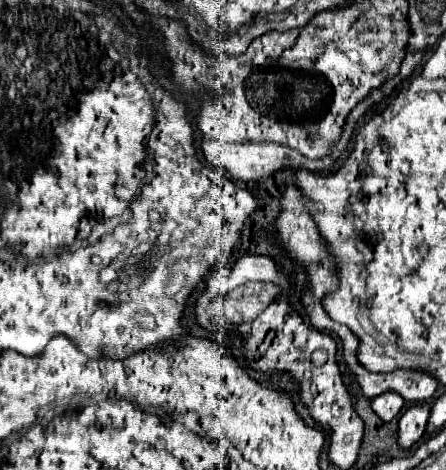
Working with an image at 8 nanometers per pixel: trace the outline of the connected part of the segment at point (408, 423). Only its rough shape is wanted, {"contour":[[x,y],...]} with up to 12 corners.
{"contour":[[414,404],[400,418],[398,442],[410,448],[422,438],[428,404]]}

